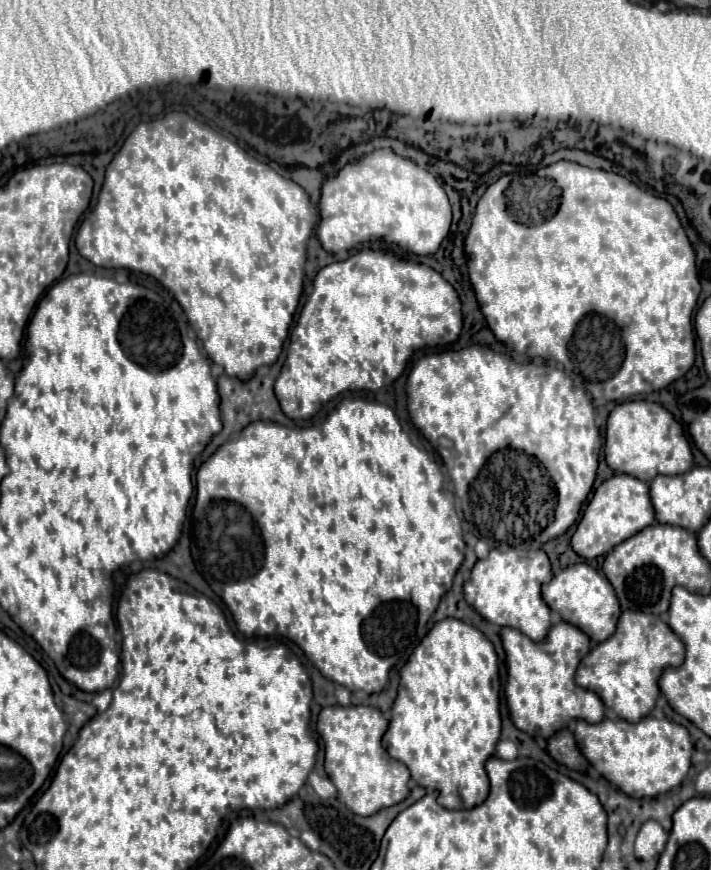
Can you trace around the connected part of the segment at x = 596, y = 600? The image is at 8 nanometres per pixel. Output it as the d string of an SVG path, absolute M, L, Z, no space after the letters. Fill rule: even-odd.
M586 563L570 565L558 575L554 575L552 581L542 587L542 597L554 615L558 615L562 621L576 625L578 629L584 629L584 633L588 633L594 645L606 641L616 631L616 621L620 619L620 605L616 593L612 585L608 585L608 579Z

